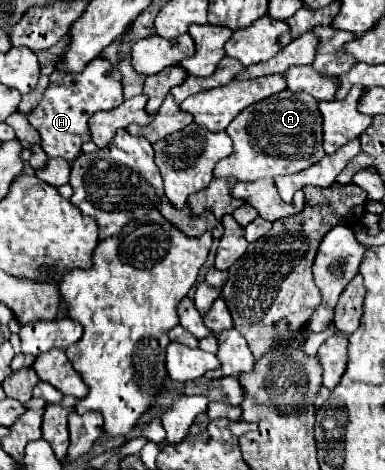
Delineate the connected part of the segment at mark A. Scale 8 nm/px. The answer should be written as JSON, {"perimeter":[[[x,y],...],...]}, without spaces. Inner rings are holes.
{"perimeter":[[[283,90],[259,100],[239,112],[225,132],[229,132],[229,138],[233,140],[233,152],[215,166],[215,178],[233,178],[237,182],[275,178],[301,172],[325,156],[321,146],[321,114],[317,110],[317,100],[309,94]]]}

